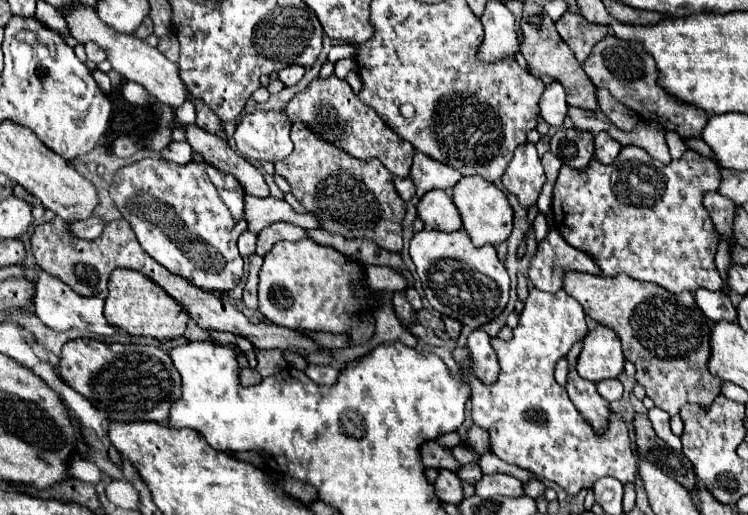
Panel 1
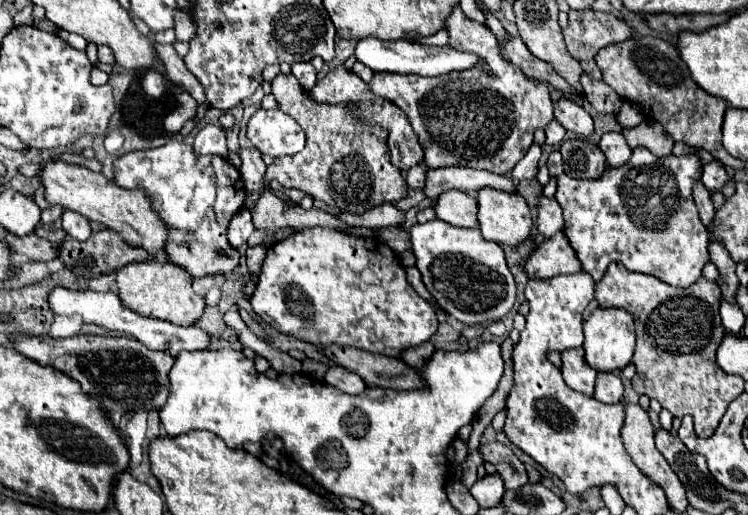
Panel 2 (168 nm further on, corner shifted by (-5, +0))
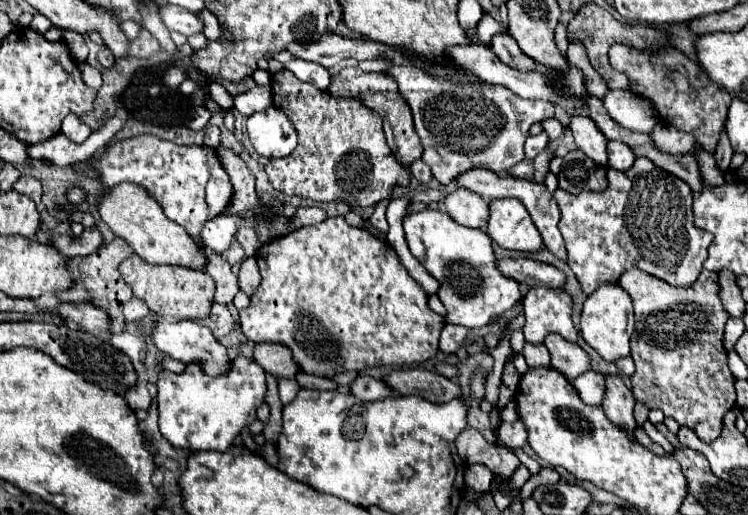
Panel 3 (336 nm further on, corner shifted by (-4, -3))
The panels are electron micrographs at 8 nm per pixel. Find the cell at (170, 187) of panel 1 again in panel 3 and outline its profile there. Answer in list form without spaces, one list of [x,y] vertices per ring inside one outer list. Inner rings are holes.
[[[141,135],[111,145],[105,153],[101,153],[101,157],[93,163],[93,167],[97,169],[105,185],[117,185],[121,181],[143,185],[161,203],[165,215],[175,223],[179,223],[197,243],[197,247],[205,251],[201,231],[209,221],[209,211],[205,205],[205,187],[211,177],[209,157],[213,155],[215,153],[207,147],[199,145],[185,147],[173,141],[161,141],[153,135]]]

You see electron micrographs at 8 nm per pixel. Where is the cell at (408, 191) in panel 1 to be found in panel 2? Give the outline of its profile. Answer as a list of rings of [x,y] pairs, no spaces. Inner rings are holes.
[[[418,164],[414,168],[410,168],[406,172],[406,182],[410,188],[424,188],[424,180],[426,180],[426,166],[424,164]]]

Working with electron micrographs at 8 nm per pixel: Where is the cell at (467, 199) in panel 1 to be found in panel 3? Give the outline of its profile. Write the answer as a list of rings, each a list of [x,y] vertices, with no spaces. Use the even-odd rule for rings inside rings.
[[[493,199],[489,203],[487,235],[503,249],[535,253],[543,247],[537,227],[517,199]]]

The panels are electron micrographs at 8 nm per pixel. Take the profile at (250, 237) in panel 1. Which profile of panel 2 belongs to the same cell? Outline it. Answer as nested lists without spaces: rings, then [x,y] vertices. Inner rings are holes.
[[[242,208],[242,212],[238,212],[238,216],[234,216],[230,230],[228,230],[228,240],[234,248],[246,244],[246,238],[254,232],[254,224],[250,220],[250,210]]]

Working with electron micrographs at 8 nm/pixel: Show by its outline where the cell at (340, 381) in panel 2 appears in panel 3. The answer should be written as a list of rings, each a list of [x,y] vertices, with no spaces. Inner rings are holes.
[[[359,375],[349,387],[351,387],[351,393],[363,403],[385,399],[391,393],[391,389],[383,381],[367,377],[367,375]]]

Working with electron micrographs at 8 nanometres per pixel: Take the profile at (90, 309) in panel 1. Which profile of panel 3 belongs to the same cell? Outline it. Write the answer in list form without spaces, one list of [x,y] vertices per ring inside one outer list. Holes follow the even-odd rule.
[[[157,319],[157,321],[155,321],[155,327],[153,327],[151,333],[149,333],[149,337],[151,337],[153,345],[155,345],[161,353],[165,353],[167,357],[173,357],[173,359],[177,359],[177,361],[181,361],[181,363],[191,363],[191,361],[195,361],[195,359],[201,361],[203,367],[209,371],[209,375],[219,375],[219,373],[225,371],[227,365],[229,365],[229,357],[227,357],[225,347],[213,337],[213,333],[211,333],[207,327],[203,327],[203,325],[195,323],[195,321],[169,323],[169,321],[165,321],[165,319]]]

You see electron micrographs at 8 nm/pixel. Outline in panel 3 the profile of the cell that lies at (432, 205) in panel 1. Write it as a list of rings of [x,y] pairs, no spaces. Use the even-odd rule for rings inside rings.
[[[455,189],[453,193],[449,193],[443,199],[443,207],[451,219],[465,227],[485,229],[485,223],[489,219],[487,201],[483,201],[477,193],[471,193],[467,189]]]

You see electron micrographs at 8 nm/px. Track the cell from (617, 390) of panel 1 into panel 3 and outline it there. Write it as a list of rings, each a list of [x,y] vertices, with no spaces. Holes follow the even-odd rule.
[[[587,371],[581,379],[575,379],[573,385],[587,405],[601,405],[605,397],[605,377],[601,373]]]

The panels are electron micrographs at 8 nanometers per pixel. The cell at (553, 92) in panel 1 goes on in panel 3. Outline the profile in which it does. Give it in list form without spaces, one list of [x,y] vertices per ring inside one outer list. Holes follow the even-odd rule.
[[[573,115],[569,121],[569,129],[575,137],[577,147],[591,157],[597,165],[607,165],[607,137],[597,129],[591,117],[585,115]]]

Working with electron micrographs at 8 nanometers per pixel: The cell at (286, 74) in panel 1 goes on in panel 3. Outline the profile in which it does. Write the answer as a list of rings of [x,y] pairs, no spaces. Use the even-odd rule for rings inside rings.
[[[295,59],[287,65],[301,81],[307,81],[311,85],[315,85],[317,89],[327,89],[329,87],[329,71],[317,63],[309,63],[309,61],[301,61]]]

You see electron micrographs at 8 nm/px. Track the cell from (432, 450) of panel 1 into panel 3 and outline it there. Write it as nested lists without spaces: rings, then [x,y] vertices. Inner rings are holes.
[[[471,464],[465,470],[465,484],[474,488],[475,491],[488,492],[492,478],[492,471],[483,464]]]

